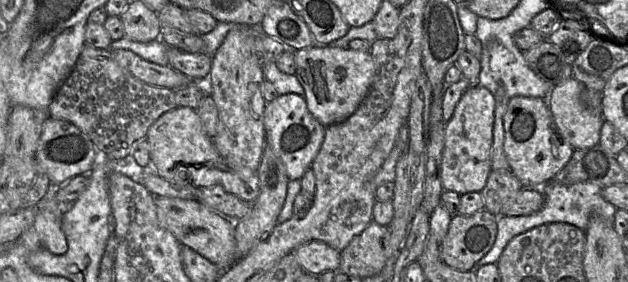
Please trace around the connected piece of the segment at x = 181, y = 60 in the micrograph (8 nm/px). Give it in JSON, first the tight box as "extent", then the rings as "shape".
{"extent":[167,47,212,80],"shape":[[[175,47],[167,51],[169,66],[188,75],[193,80],[208,79],[212,56],[206,53],[188,53]]]}

